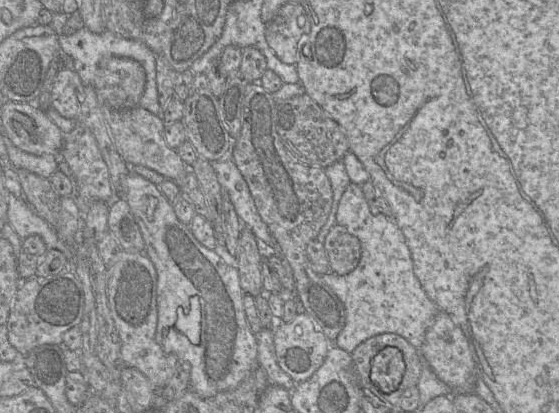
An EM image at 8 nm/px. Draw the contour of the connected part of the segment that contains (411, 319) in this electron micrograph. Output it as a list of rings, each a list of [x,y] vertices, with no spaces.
[[[352,182],[340,199],[336,223],[359,239],[361,257],[357,267],[346,275],[321,275],[341,300],[346,312],[344,328],[333,345],[351,354],[370,337],[394,333],[405,338],[420,354],[426,332],[441,310],[427,296],[414,272],[403,232],[393,217],[372,214],[361,185]]]

